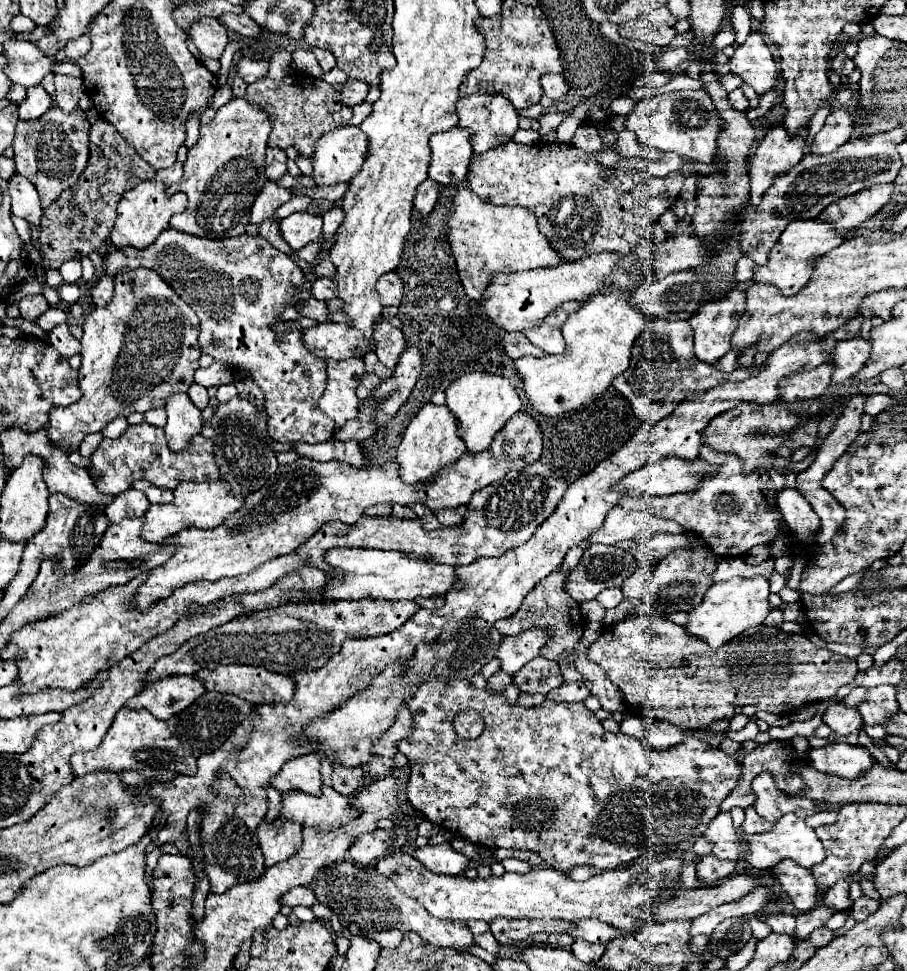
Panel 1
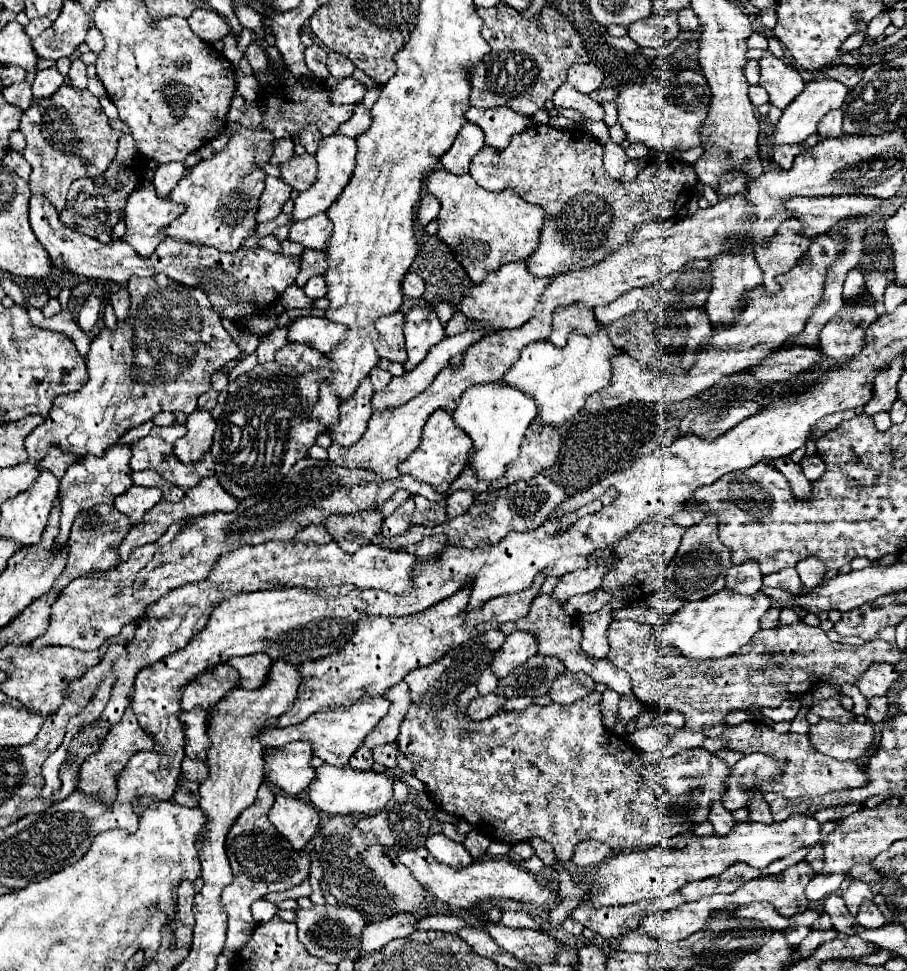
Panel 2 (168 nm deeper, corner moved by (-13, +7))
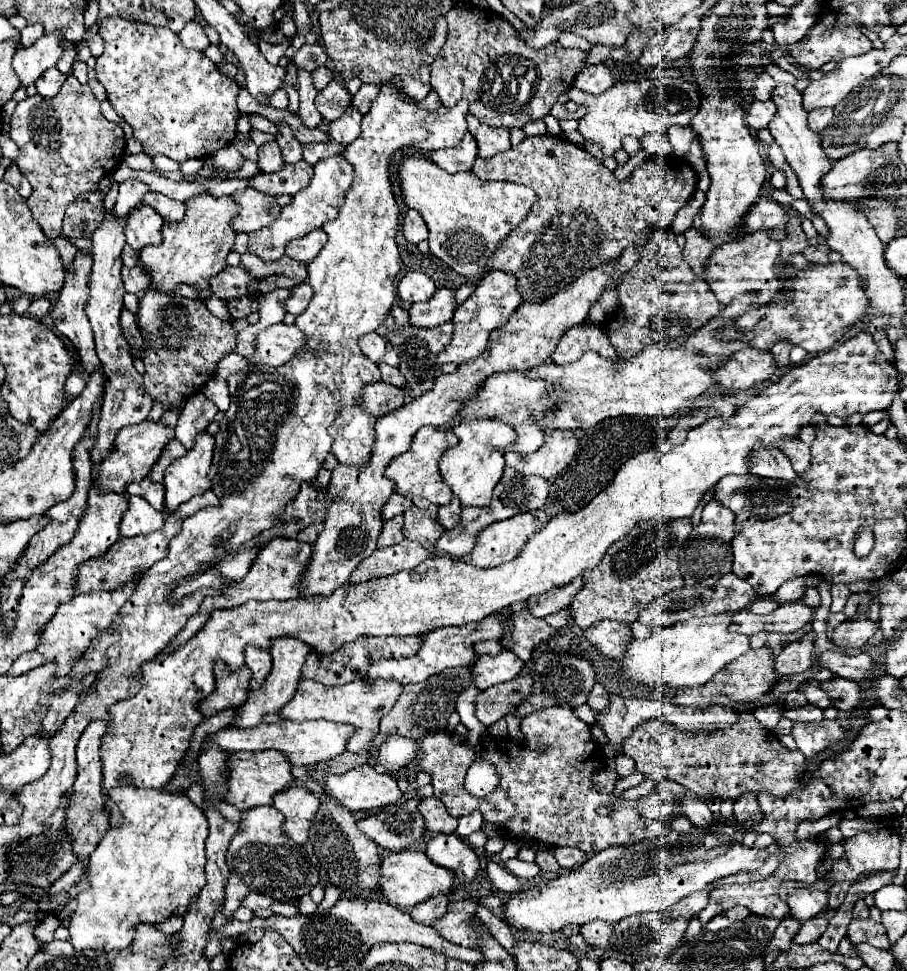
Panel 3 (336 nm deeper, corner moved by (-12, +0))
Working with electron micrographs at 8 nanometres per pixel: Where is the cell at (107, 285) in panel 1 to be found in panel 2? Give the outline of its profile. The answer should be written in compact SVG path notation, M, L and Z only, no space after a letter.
M121 286L115 294L111 294L111 304L115 308L115 316L117 320L123 320L123 316L129 312L129 292L127 286Z

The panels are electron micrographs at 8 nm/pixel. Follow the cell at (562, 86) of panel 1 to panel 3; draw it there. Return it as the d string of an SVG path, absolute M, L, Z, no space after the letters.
M590 65L580 71L574 79L574 87L586 91L586 93L604 93L608 87L614 85L612 73L606 65Z

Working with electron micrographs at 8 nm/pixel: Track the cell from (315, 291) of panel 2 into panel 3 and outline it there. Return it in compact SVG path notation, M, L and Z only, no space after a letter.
M300 283L300 285L292 287L292 295L284 303L284 309L292 315L300 315L300 311L304 311L304 307L308 307L308 299L312 299L312 287L308 287L308 283Z

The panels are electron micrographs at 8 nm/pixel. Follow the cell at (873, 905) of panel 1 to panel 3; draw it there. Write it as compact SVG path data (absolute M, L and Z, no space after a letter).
M852 919L846 931L846 939L852 945L870 943L872 947L878 947L878 949L890 949L890 941L884 925L876 923L874 919Z

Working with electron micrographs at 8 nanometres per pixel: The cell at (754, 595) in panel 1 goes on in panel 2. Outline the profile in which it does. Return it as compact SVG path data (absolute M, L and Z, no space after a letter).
M723 588L703 600L687 602L665 626L659 624L653 632L661 646L673 646L687 658L725 658L737 654L739 648L753 638L753 634L761 628L761 618L771 608L771 602L773 600L761 590L751 596L741 596L731 588Z

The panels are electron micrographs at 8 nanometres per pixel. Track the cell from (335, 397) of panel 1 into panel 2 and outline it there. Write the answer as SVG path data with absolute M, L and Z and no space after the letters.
M365 378L351 398L341 400L339 424L329 430L329 436L333 438L333 442L343 446L353 446L365 434L367 420L373 414L373 410L369 408L371 394L373 394L371 382L369 378Z

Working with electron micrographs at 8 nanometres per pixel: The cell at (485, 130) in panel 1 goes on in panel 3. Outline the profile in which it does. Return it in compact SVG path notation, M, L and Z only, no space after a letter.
M468 115L466 121L468 121L468 131L472 133L472 137L478 143L478 157L488 159L496 153L510 149L510 131L508 129L488 127L480 123L474 115Z

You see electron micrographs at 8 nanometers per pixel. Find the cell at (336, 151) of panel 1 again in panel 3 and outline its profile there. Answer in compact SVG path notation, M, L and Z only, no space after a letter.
M342 155L322 159L314 167L314 179L310 181L310 185L304 187L302 191L298 191L292 197L292 201L286 207L280 209L280 217L272 225L248 233L248 237L250 237L248 253L258 255L262 261L278 261L284 255L284 247L286 247L288 241L292 241L296 237L302 237L316 227L322 227L324 221L334 219L338 215L338 209L344 203L344 193L352 185L352 179L354 179L352 167Z

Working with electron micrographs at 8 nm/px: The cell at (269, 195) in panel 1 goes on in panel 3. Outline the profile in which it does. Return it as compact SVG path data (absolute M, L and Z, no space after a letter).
M248 187L244 191L236 191L232 197L236 205L240 205L238 215L230 223L234 231L250 233L254 229L268 227L268 223L274 223L280 215L280 205L274 201L274 197L264 195L256 189Z

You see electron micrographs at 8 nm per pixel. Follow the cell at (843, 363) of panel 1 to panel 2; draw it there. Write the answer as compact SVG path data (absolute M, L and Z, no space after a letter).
M869 306L839 310L821 330L819 348L837 364L849 362L865 348L865 332L877 318Z

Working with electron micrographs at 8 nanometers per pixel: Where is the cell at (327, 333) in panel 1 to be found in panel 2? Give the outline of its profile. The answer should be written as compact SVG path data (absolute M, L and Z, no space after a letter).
M299 316L289 328L289 342L305 342L311 348L317 348L319 352L327 354L337 342L341 342L345 332L345 324L315 316Z

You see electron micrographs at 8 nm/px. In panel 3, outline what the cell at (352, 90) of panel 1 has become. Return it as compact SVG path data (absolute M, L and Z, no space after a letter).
M332 81L316 95L316 109L322 115L322 119L334 121L350 107L350 101L352 95L348 93L348 89L342 83Z

